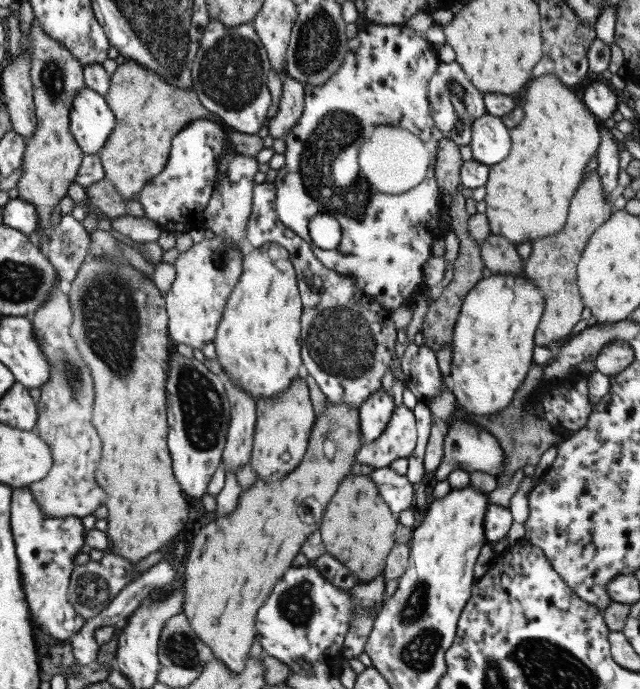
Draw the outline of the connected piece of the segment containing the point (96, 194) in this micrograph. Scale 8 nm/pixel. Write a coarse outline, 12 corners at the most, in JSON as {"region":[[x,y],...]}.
{"region":[[110,179],[86,194],[110,220],[128,213],[128,203]]}

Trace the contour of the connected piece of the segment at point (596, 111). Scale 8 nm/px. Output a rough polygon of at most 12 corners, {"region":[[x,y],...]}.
{"region":[[589,82],[583,103],[599,121],[612,117],[624,97],[612,87]]}

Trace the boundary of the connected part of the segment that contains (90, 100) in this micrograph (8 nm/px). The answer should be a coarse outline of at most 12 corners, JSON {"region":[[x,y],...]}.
{"region":[[85,86],[69,114],[82,152],[99,154],[115,127],[105,97]]}

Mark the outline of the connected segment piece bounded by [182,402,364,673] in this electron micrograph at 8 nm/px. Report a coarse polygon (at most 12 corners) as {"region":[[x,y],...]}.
{"region":[[359,410],[315,418],[294,472],[257,479],[186,554],[182,605],[239,673],[256,615],[364,440]]}

